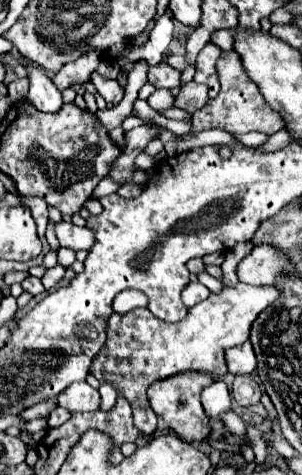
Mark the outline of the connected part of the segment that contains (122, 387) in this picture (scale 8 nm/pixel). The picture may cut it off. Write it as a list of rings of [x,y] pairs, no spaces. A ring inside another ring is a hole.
[[[238,283],[234,287],[224,287],[220,293],[214,293],[210,297],[206,297],[204,301],[196,303],[194,307],[190,307],[188,315],[178,323],[160,321],[148,309],[132,309],[124,315],[114,313],[108,321],[108,341],[106,341],[104,349],[100,349],[100,353],[94,357],[90,373],[94,373],[98,377],[98,381],[114,383],[118,393],[122,393],[132,405],[136,427],[140,431],[144,431],[146,435],[150,435],[156,429],[156,413],[152,413],[148,397],[146,397],[148,385],[158,381],[158,379],[166,379],[166,377],[172,377],[176,373],[182,373],[182,371],[206,371],[206,373],[212,373],[216,379],[224,377],[228,373],[228,365],[224,361],[224,351],[228,347],[236,347],[244,341],[248,341],[252,321],[268,305],[272,305],[272,301],[276,301],[276,297],[280,297],[280,289],[276,289],[276,285],[270,285],[270,287],[260,285],[258,287],[258,285]]]

